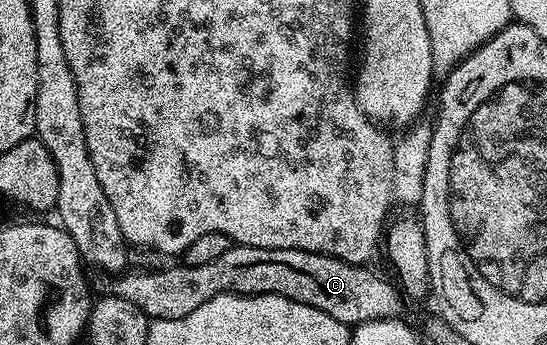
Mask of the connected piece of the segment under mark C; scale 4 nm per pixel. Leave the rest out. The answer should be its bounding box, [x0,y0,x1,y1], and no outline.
[110,243,405,327]

